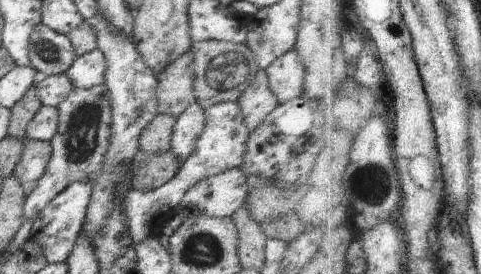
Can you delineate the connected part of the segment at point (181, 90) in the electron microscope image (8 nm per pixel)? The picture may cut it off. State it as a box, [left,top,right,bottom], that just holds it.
[158,51,196,118]

